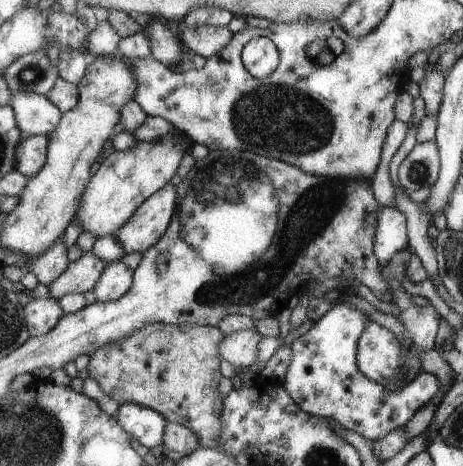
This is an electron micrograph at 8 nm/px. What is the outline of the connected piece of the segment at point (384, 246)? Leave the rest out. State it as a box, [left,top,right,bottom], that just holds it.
[373,205,407,265]

